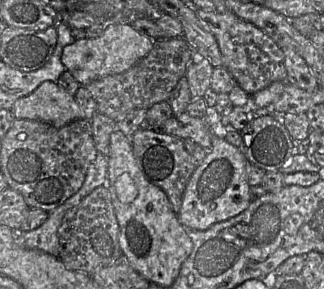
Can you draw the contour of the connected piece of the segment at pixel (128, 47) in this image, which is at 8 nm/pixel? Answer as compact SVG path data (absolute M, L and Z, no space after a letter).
M110 21L104 25L100 36L74 40L64 46L61 52L61 62L66 71L81 84L87 84L110 75L123 73L132 68L152 49L154 40L138 33L130 21Z

